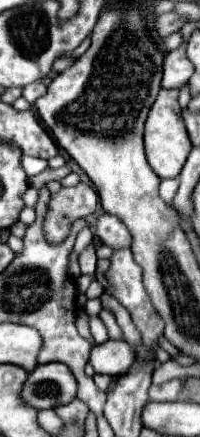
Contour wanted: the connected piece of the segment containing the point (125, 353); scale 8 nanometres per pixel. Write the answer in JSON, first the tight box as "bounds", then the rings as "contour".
{"bounds":[90,339,136,375],"contour":[[[108,339],[102,345],[96,345],[90,353],[90,363],[96,373],[106,375],[122,375],[126,373],[136,359],[134,347],[126,341],[112,341]]]}

